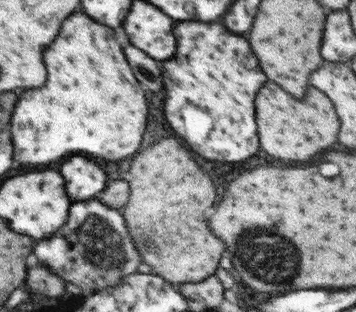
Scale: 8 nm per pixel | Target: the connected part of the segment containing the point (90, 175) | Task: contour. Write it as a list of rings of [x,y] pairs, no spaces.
[[[70,158],[62,164],[62,176],[66,178],[68,194],[78,200],[92,200],[96,198],[108,184],[108,174],[88,158]]]

